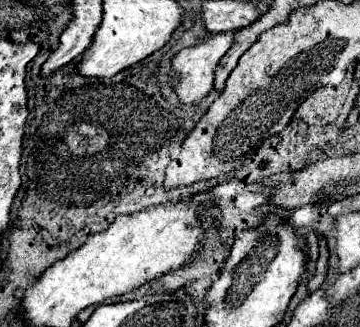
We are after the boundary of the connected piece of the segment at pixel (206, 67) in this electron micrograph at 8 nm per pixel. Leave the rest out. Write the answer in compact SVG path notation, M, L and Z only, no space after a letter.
M234 32L214 34L200 46L184 48L172 58L176 70L174 88L184 104L198 104L212 90L218 60L232 46Z

